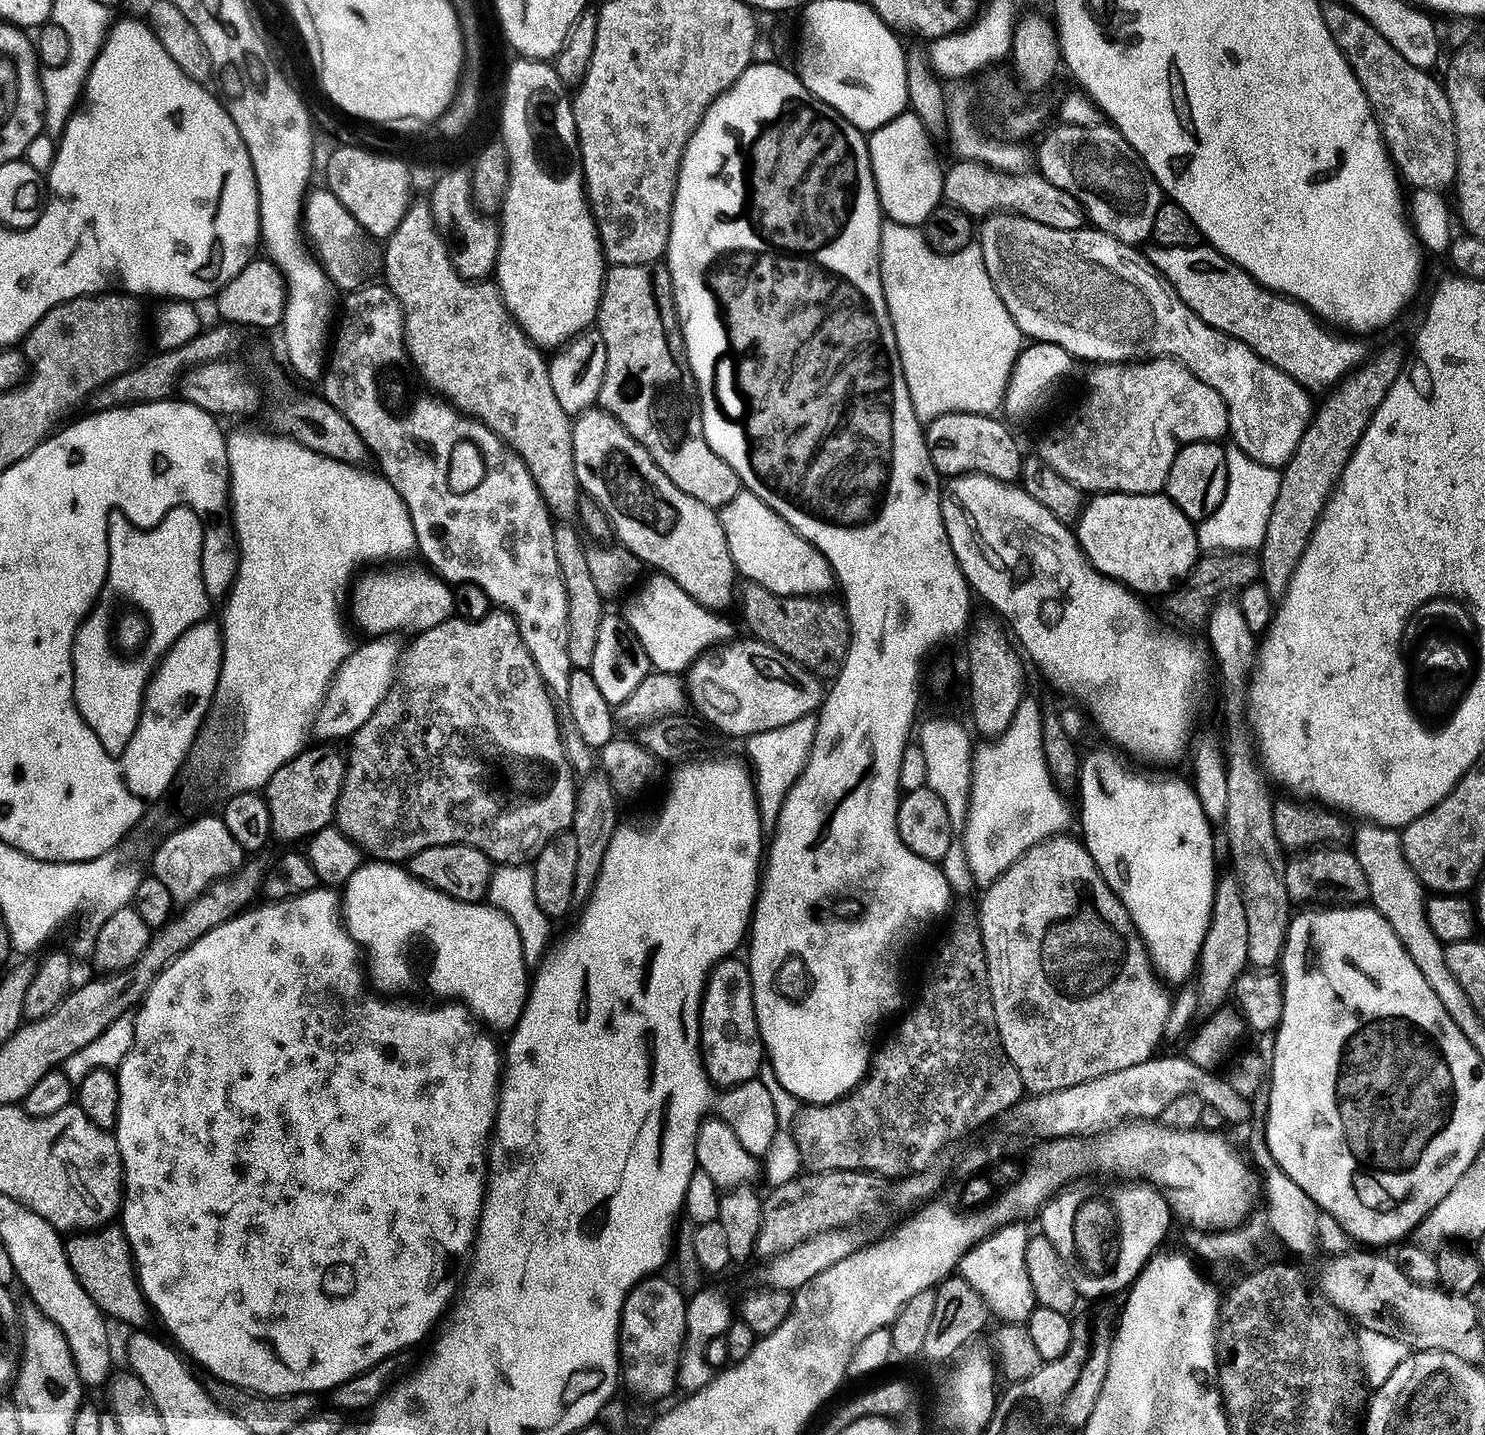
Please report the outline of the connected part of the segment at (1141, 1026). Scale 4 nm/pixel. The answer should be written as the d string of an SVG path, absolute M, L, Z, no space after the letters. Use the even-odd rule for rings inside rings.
M1057 834L1048 836L1030 846L1000 877L980 892L982 894L980 896L980 908L978 907L978 919L980 922L980 933L982 934L982 946L984 947L984 954L986 956L986 970L990 978L990 994L992 995L992 1005L994 1006L994 1022L998 1026L998 1034L1000 1035L1002 1046L1006 1050L1010 1062L1014 1062L1014 1070L1018 1070L1018 1078L1022 1078L1025 1093L1028 1094L1049 1092L1050 1090L1066 1090L1066 1086L1078 1086L1078 1082L1090 1082L1090 1078L1098 1078L1099 1075L1111 1074L1116 1070L1123 1070L1128 1066L1135 1066L1140 1062L1146 1062L1148 1059L1155 1057L1158 1052L1156 1047L1162 1044L1164 1040L1166 1014L1170 1014L1170 1006L1172 1005L1172 996L1170 992L1167 992L1169 989L1166 987L1165 981L1158 975L1156 969L1153 968L1152 960L1148 957L1148 948L1144 945L1144 939L1141 938L1140 931L1134 926L1134 922L1130 918L1126 906L1122 906L1118 894L1114 894L1114 890L1110 890L1110 886L1102 878L1102 874L1094 862L1094 858L1090 858L1090 854L1086 850L1083 839L1076 837L1075 840L1074 837L1066 835Z

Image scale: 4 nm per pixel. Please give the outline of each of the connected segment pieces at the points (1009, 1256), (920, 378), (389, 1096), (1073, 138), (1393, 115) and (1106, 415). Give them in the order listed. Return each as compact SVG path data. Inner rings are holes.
M1009 1222L1007 1224L1001 1224L995 1232L979 1240L960 1259L958 1269L959 1275L963 1276L966 1282L970 1282L970 1286L974 1286L974 1290L978 1290L978 1294L982 1294L982 1298L988 1303L989 1313L995 1319L997 1316L997 1321L1005 1324L1024 1324L1037 1307L1034 1286L1030 1284L1030 1274L1026 1272L1026 1242L1028 1241L1030 1232L1029 1229L1024 1229L1020 1224L1023 1223Z
M885 219L880 225L880 281L882 282L882 290L890 314L890 322L894 326L894 338L902 362L902 374L906 378L906 390L910 390L910 402L916 417L921 422L927 422L947 412L995 413L1004 403L1004 392L1008 388L1008 379L1016 360L1020 356L1022 333L1014 322L1014 318L1010 318L1010 314L1006 310L994 282L990 282L990 274L986 274L986 262L982 258L979 243L970 243L954 254L942 254L934 251L929 246L923 231L919 227L910 224L899 224L893 220Z
M318 886L308 894L298 894L290 900L263 903L249 907L233 920L222 922L222 926L214 926L210 934L202 934L202 938L198 938L198 942L194 942L190 950L174 958L170 966L166 966L166 970L158 974L154 986L150 986L150 990L135 1009L133 1045L116 1072L118 1118L114 1135L124 1167L124 1198L118 1220L132 1248L136 1279L140 1281L140 1289L144 1292L149 1309L154 1313L155 1319L157 1316L164 1323L165 1330L172 1335L171 1343L193 1365L201 1364L213 1376L213 1381L233 1384L246 1389L247 1392L258 1392L262 1396L293 1396L299 1392L319 1394L327 1393L334 1386L362 1374L366 1369L385 1360L387 1356L395 1356L408 1350L404 1348L418 1343L428 1331L431 1333L449 1311L476 1243L476 1229L480 1226L480 1212L484 1209L490 1141L492 1130L496 1126L496 1111L500 1101L502 1048L501 1045L496 1045L496 1040L492 1037L495 1035L459 1002L432 1002L427 1008L424 1004L399 1004L396 1001L399 999L385 998L373 991L365 976L362 949L359 944L352 941L344 928L342 900L331 887Z
M1099 122L1096 125L1078 126L1057 123L1040 140L1040 145L1034 148L1034 164L1041 176L1044 176L1058 190L1066 190L1066 194L1073 196L1084 207L1087 223L1091 227L1099 228L1101 232L1110 234L1115 240L1123 244L1140 246L1143 240L1147 241L1152 234L1154 218L1158 215L1158 206L1162 203L1162 193L1158 182L1144 166L1142 158L1122 138L1117 128L1111 123Z
M1346 3L1323 5L1326 30L1330 30L1332 41L1342 50L1354 78L1362 86L1366 98L1372 107L1372 113L1376 115L1376 121L1380 127L1380 136L1384 139L1384 145L1388 147L1388 157L1396 165L1396 171L1409 189L1438 188L1448 190L1453 187L1456 178L1456 131L1454 130L1454 114L1450 110L1448 96L1444 93L1444 85L1436 80L1431 71L1424 71L1418 66L1412 66L1410 62L1398 54L1386 38L1378 34L1378 31L1370 26L1366 19L1360 17L1354 9Z
M1153 358L1141 360L1139 362L1129 362L1127 364L1097 364L1093 363L1088 372L1088 377L1084 380L1084 397L1080 400L1080 405L1076 408L1076 413L1069 418L1068 424L1060 424L1057 428L1052 428L1040 440L1038 455L1054 470L1066 478L1074 486L1080 488L1084 494L1099 494L1101 492L1127 492L1129 496L1142 494L1150 496L1164 492L1164 483L1170 474L1170 466L1178 454L1178 450L1183 444L1193 444L1199 440L1221 439L1220 435L1228 432L1228 411L1218 394L1218 390L1210 390L1206 382L1202 382L1195 374L1188 369L1185 364L1180 364L1176 360L1167 358Z

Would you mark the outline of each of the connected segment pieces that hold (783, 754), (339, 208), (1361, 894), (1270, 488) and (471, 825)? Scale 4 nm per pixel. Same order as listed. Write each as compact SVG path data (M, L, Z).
M813 715L796 719L786 726L756 733L747 737L746 750L753 772L753 784L756 790L756 805L759 806L761 825L773 827L780 813L782 802L790 786L793 785L808 758L810 746L816 733L816 719Z
M315 187L305 196L302 230L316 259L339 291L352 291L369 279L368 274L374 266L374 254L368 244L367 233L327 187Z
M1317 846L1289 855L1282 873L1292 902L1343 902L1348 906L1360 906L1368 900L1366 874L1356 855L1344 846Z
M1232 441L1225 445L1224 453L1227 468L1226 497L1207 519L1199 521L1196 537L1201 549L1206 552L1254 552L1263 544L1272 507L1278 496L1281 473L1254 462Z
M490 610L482 618L477 620L463 620L460 616L453 615L451 618L444 620L438 626L430 626L429 628L417 631L416 636L412 640L412 645L405 647L400 654L400 663L396 665L396 679L392 681L390 690L382 698L382 702L378 702L378 706L374 710L374 714L370 714L370 718L366 722L362 722L362 726L358 726L358 730L347 741L346 747L347 764L345 766L345 778L342 782L341 792L338 794L336 813L334 824L340 829L342 835L350 839L359 846L369 857L380 862L404 862L409 856L418 854L418 850L426 850L435 844L465 844L466 846L474 846L478 850L482 850L482 854L486 854L492 860L493 865L502 864L528 864L536 859L536 856L542 850L542 846L546 846L546 842L550 842L550 838L554 838L559 832L569 831L572 827L572 819L574 818L574 810L576 809L576 794L578 788L578 780L572 770L572 765L568 762L568 755L564 749L564 737L562 735L562 727L560 728L560 720L556 717L557 701L554 699L548 687L544 684L542 674L538 674L538 666L534 664L534 658L530 656L530 650L526 648L522 642L522 634L516 625L516 617L511 612L503 610Z

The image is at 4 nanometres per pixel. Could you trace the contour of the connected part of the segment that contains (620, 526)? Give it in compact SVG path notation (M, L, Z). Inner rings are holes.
M599 406L588 408L585 412L581 412L579 416L572 421L572 449L574 450L574 474L576 481L580 483L580 491L587 499L594 501L601 510L608 515L608 521L612 523L612 530L617 540L623 547L631 550L634 555L640 559L641 565L648 564L657 573L669 576L678 586L682 586L682 590L686 590L686 594L690 594L690 598L694 598L702 606L713 610L724 610L728 603L733 603L734 593L738 588L738 573L734 562L730 558L730 546L726 546L726 534L720 525L720 517L717 509L706 506L702 502L698 502L698 498L690 498L690 494L682 494L682 490L678 490L678 486L674 486L674 482L670 482L670 478L666 478L666 474L662 474L662 470L654 462L654 458L650 458L650 454L642 447L636 439L622 426L622 422L618 422L613 416L604 411Z

